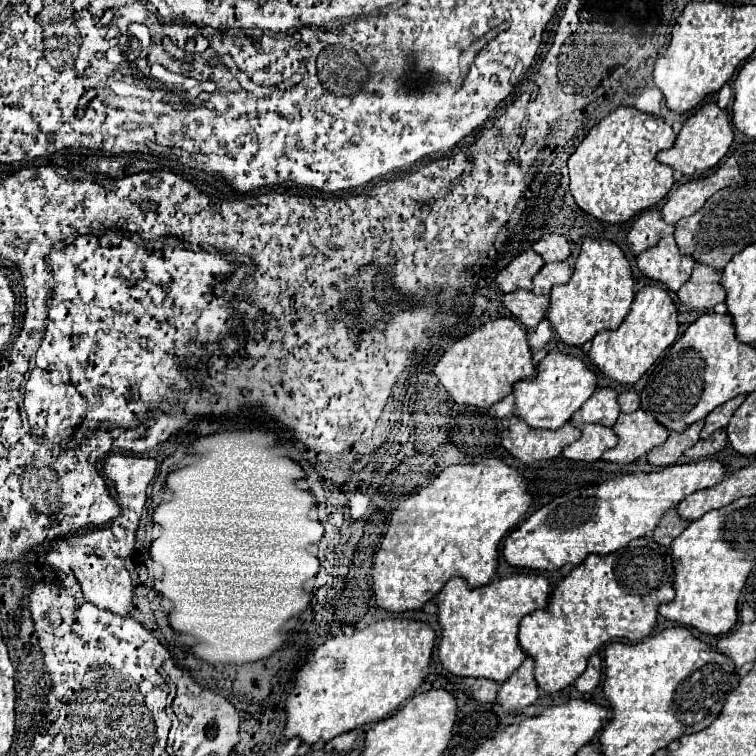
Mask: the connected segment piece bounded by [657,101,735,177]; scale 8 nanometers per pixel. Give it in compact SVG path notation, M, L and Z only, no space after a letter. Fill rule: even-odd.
M709 101L703 107L695 109L693 117L689 117L685 125L681 127L675 145L667 151L659 151L657 159L673 169L679 169L683 175L691 175L691 177L703 175L725 157L729 145L733 143L733 137L735 135L733 135L733 127L731 127L727 111L721 109L715 101Z

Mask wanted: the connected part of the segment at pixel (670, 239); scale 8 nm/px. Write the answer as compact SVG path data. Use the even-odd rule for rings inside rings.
M665 235L655 247L645 249L637 257L639 269L647 277L665 283L671 291L677 291L689 279L693 263L693 257L679 251L673 235Z

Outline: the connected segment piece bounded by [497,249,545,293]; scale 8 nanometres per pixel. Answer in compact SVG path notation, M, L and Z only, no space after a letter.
M529 249L497 273L497 283L503 289L503 293L515 289L531 289L531 279L543 267L543 263L545 261L533 249Z

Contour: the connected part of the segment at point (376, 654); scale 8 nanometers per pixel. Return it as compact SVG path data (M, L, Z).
M387 617L373 625L367 625L361 631L355 631L351 637L345 633L339 633L337 637L329 639L327 643L317 647L313 657L301 667L295 681L295 689L287 697L285 737L299 737L301 741L313 745L319 739L329 741L365 723L385 719L401 703L405 703L423 681L425 669L429 667L429 661L431 661L435 639L437 635L429 623L409 619L409 617Z

